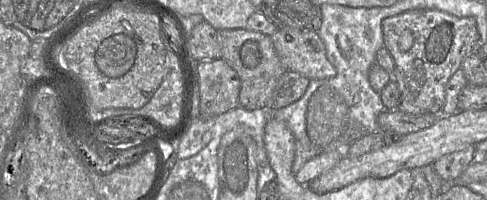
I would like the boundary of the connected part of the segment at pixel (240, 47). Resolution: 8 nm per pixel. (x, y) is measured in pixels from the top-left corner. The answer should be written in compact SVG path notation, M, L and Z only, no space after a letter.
M246 28L218 30L222 58L236 71L241 82L239 105L248 110L270 109L270 100L284 73L271 36Z

